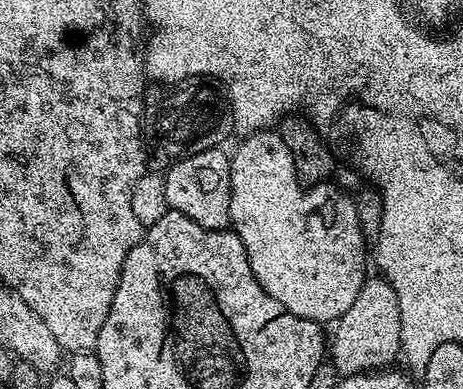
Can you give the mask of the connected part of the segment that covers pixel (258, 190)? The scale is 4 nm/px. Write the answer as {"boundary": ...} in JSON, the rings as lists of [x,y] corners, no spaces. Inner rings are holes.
{"boundary":[[[270,129],[259,130],[256,134],[246,135],[242,139],[243,143],[236,148],[235,154],[230,155],[231,159],[231,199],[229,200],[229,212],[231,213],[230,229],[234,230],[235,235],[245,244],[245,252],[249,264],[253,268],[253,276],[273,300],[285,304],[293,316],[301,316],[305,320],[313,320],[320,324],[335,324],[343,313],[352,307],[353,300],[357,299],[357,294],[369,277],[367,271],[367,262],[369,266],[369,246],[361,232],[361,224],[357,220],[357,208],[355,207],[354,197],[350,193],[341,190],[337,185],[330,181],[321,182],[318,186],[304,187],[299,181],[297,172],[293,168],[293,156],[289,156],[289,148],[284,144],[283,138],[278,132],[272,132]]]}

